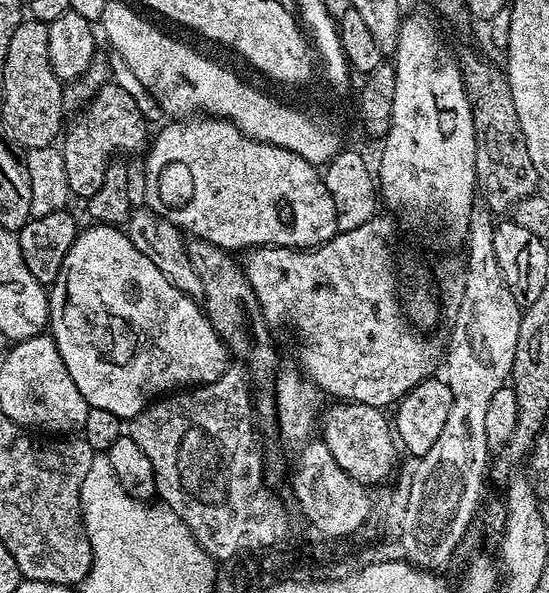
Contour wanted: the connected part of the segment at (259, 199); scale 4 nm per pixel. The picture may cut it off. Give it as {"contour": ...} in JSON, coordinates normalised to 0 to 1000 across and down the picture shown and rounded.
{"contour":[[[375,192],[337,201],[333,206],[306,207],[291,216],[301,214],[286,226],[284,238],[281,238],[282,229],[275,238],[266,256],[266,275],[299,280],[288,277],[299,266],[342,275],[342,283],[350,287],[350,298],[353,298],[350,378],[355,400],[381,405],[397,417],[417,422],[428,420],[430,398],[459,398],[457,410],[466,415],[566,422],[583,417],[612,396],[616,386],[608,337],[590,310],[588,295],[579,288],[577,278],[557,273],[557,266],[528,253],[501,250],[499,245],[481,243],[475,236],[457,236],[443,226],[428,231],[430,243],[421,243],[415,238],[417,218],[410,204],[384,199]]]}

